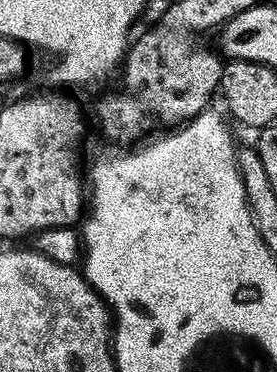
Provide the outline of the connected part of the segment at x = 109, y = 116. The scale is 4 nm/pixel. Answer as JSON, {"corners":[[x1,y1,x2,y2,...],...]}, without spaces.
{"corners":[[154,26,146,30,142,35,131,41,124,65,121,67,122,82,128,89,134,90,131,94,106,94,98,102,98,114,106,125,110,134,122,134,126,144,130,144,133,138,138,138,154,121,159,118,166,128,174,128,179,124,185,124,198,114,207,113,209,104,219,93,222,85,223,59,217,53,205,50,202,46,194,46,190,38,185,38,178,30,170,26]]}

